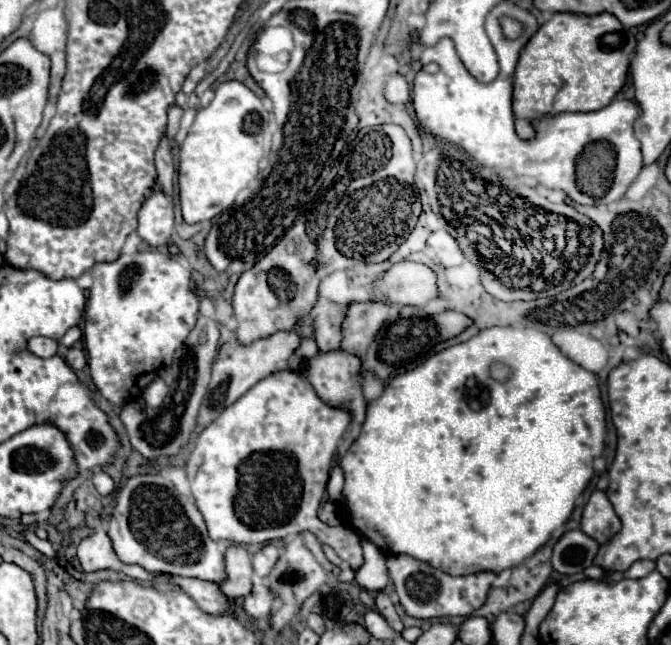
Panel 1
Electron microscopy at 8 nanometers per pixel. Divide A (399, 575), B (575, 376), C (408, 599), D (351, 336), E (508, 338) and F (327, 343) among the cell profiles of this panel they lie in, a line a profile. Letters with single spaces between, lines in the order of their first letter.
A C
B E
D
F

